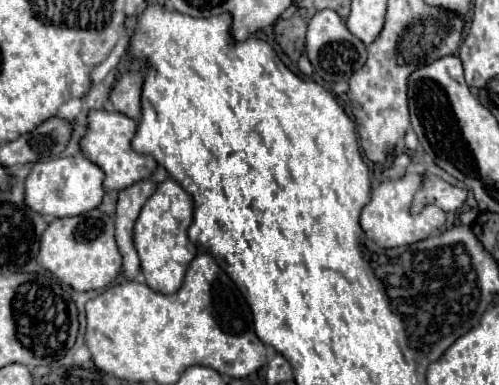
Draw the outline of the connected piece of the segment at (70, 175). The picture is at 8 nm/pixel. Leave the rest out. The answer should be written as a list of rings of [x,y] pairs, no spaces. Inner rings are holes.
[[[84,155],[34,163],[30,175],[26,177],[26,187],[24,187],[26,207],[30,207],[40,215],[50,215],[50,217],[74,217],[88,213],[100,205],[102,197],[104,197],[102,169],[98,169],[98,165],[94,165]]]

